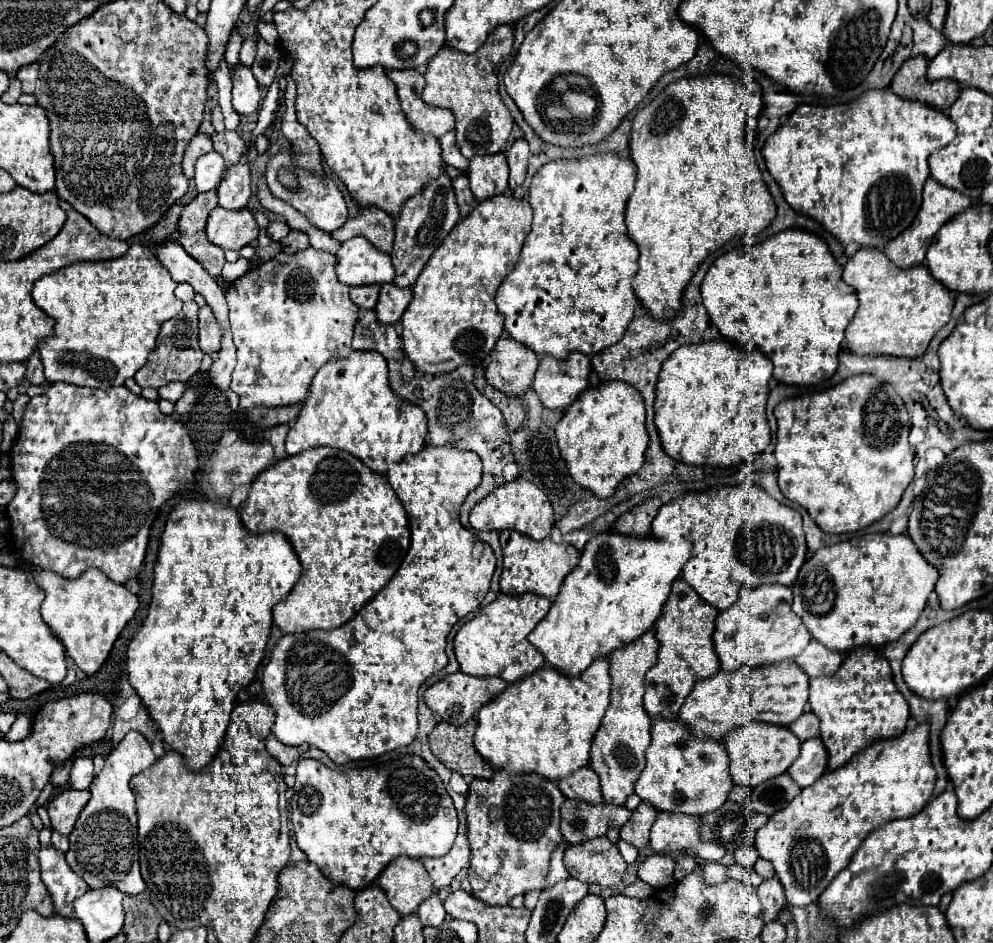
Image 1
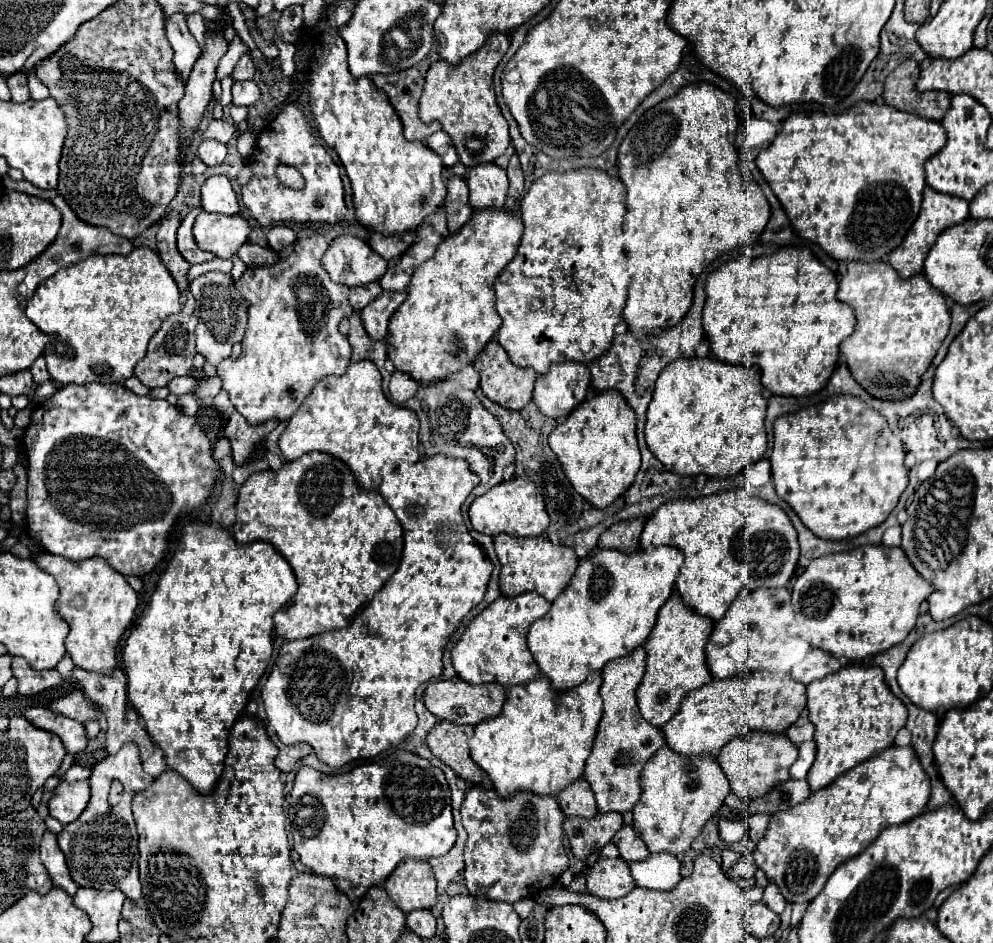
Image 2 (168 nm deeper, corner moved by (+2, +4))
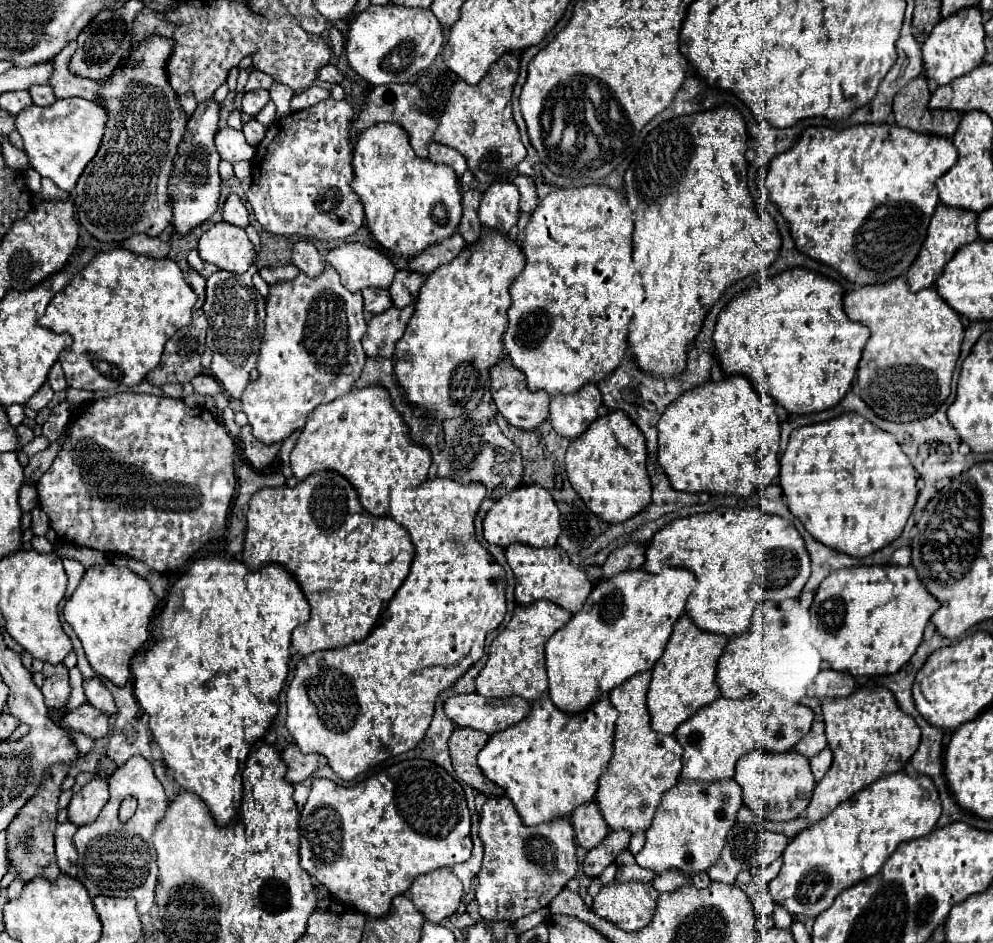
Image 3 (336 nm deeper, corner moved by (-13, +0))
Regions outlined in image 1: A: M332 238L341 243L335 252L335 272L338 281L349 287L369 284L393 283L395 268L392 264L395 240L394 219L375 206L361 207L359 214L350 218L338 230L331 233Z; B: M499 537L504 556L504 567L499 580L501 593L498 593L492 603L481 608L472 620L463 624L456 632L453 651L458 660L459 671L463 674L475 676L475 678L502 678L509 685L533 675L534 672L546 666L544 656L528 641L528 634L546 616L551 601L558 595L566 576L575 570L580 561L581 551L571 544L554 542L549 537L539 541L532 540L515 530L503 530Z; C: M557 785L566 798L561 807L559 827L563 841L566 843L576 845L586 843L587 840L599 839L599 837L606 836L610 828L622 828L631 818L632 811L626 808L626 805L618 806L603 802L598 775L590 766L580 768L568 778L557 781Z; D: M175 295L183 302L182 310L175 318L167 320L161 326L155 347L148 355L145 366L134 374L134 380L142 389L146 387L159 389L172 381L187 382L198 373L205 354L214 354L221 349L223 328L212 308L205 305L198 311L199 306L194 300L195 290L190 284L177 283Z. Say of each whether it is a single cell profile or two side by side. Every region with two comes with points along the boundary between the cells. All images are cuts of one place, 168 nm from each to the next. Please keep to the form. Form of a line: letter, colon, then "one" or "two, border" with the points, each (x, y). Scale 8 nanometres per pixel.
A: two, border (341, 243), (350, 237), (362, 235), (379, 250), (390, 255)
B: two, border (501, 593), (531, 592), (551, 600)
C: two, border (566, 799), (581, 799), (592, 805), (602, 801)
D: two, border (198, 311), (196, 314), (198, 321), (198, 346), (205, 353)

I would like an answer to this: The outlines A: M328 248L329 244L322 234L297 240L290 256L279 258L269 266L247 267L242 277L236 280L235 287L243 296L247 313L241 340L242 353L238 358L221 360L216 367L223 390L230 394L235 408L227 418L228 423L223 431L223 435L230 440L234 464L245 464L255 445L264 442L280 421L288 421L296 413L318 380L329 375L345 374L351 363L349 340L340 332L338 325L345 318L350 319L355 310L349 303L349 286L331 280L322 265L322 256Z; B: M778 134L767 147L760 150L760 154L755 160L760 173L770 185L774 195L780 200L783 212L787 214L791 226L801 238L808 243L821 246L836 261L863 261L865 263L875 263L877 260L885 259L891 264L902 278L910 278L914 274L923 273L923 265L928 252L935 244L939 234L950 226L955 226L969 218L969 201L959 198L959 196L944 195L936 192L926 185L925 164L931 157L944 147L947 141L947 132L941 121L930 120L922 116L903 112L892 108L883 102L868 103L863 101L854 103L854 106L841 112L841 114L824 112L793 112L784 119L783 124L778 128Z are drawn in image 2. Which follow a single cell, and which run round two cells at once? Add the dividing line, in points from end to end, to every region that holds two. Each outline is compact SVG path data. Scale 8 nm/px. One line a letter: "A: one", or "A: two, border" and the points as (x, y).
A: two, border (235, 411), (249, 423), (262, 423), (271, 418), (278, 418), (280, 420)
B: two, border (926, 185), (922, 190), (922, 199), (917, 216), (899, 245), (886, 259)

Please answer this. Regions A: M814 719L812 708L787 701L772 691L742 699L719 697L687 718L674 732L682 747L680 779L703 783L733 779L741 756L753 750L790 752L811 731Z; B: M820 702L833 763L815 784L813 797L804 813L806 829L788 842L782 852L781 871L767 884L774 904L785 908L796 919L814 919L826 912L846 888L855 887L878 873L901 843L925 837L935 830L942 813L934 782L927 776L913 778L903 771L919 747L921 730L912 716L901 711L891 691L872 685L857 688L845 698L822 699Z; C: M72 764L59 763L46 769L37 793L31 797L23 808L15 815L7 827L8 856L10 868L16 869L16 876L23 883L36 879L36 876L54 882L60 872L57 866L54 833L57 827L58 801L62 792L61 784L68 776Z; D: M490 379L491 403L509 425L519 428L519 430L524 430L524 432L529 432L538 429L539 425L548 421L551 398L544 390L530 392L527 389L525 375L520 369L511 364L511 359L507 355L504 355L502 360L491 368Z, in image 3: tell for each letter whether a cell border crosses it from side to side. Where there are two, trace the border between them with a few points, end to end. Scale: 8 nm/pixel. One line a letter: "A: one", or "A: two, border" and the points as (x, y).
A: one
B: two, border (902, 771), (884, 775), (863, 787), (849, 799), (839, 803), (826, 816), (806, 828)
C: one
D: one

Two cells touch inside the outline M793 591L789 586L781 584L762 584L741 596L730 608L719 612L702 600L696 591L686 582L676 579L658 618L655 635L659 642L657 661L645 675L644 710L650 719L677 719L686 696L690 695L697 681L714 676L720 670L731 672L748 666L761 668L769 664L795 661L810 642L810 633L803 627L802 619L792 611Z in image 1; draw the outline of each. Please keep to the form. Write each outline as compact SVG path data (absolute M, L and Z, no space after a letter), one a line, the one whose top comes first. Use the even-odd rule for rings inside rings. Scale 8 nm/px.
M676 579L658 618L655 635L659 642L657 661L645 675L644 710L650 719L677 719L686 696L697 681L705 680L720 671L714 650L712 633L719 610L702 600L686 582Z
M762 584L741 596L730 608L719 612L712 633L713 646L720 670L731 672L748 666L761 668L769 664L795 661L810 642L810 633L803 627L802 619L792 611L793 591L781 584Z

